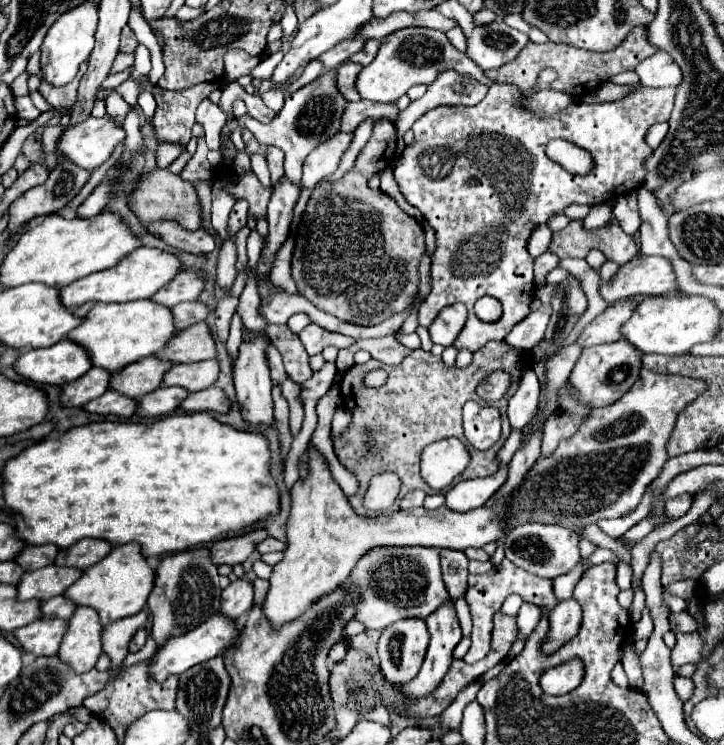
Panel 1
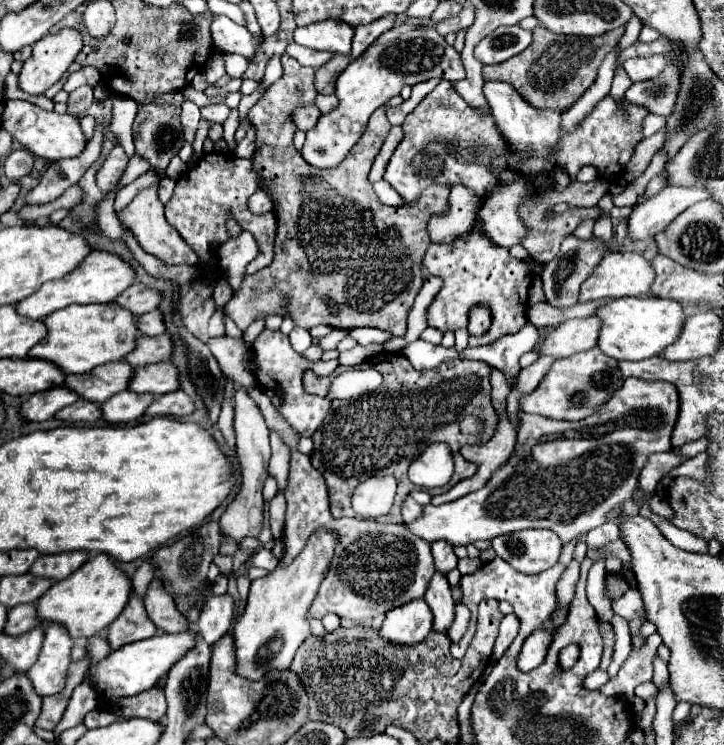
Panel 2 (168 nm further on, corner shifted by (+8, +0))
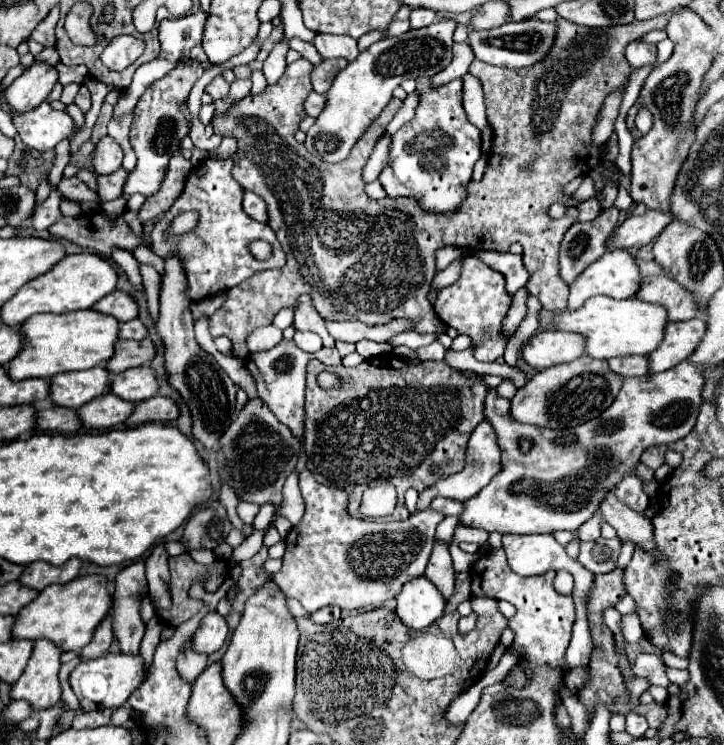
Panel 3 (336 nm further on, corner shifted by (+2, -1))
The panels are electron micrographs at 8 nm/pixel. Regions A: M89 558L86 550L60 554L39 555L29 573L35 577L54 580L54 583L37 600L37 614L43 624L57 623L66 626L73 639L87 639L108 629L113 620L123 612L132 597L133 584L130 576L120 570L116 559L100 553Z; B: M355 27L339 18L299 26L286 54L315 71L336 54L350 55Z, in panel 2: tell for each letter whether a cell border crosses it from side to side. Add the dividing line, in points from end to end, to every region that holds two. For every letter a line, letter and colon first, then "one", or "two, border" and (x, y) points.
A: two, border (88, 559), (74, 571), (54, 582)
B: two, border (293, 43), (317, 50), (325, 50), (334, 54)

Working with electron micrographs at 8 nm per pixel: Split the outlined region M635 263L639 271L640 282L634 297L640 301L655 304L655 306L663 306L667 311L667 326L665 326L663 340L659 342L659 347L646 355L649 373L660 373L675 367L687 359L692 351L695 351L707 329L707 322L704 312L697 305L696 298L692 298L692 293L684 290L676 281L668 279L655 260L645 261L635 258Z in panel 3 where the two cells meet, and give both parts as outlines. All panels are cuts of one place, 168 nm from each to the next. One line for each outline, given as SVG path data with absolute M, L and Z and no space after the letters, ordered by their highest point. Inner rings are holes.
M635 258L635 263L640 275L639 288L634 295L636 299L663 306L667 311L667 322L687 321L704 315L692 293L668 279L655 260Z
M705 315L687 321L667 322L659 347L646 355L649 373L667 371L695 351L707 329Z

